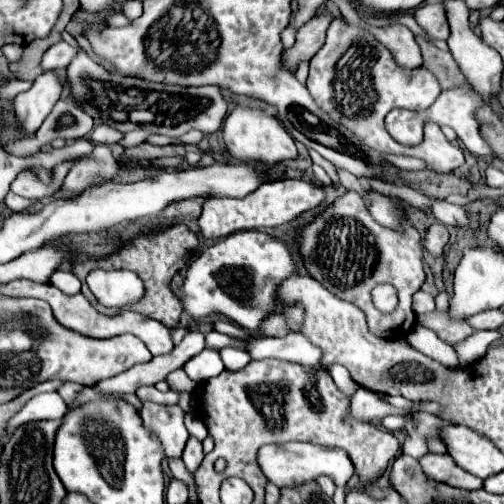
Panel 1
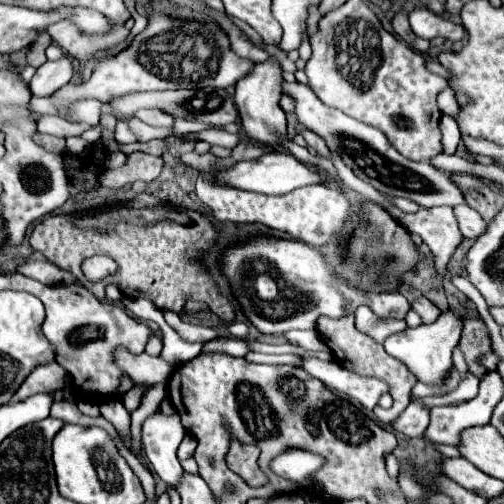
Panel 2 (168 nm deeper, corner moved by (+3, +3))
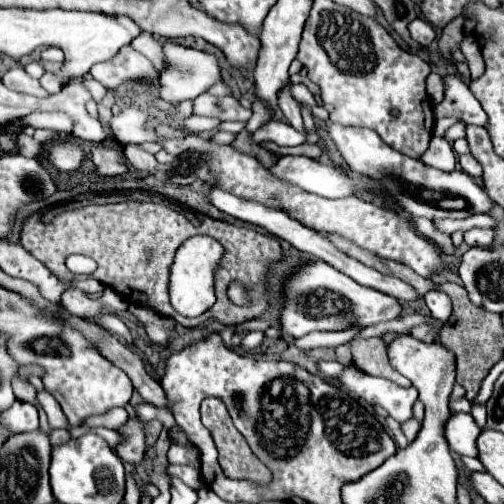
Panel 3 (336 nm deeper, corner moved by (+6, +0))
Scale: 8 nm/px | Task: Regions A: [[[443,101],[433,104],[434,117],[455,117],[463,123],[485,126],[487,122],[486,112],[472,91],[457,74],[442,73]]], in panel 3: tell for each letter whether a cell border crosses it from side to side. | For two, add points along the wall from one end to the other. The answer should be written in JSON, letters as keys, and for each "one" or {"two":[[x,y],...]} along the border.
{"A":"one"}

